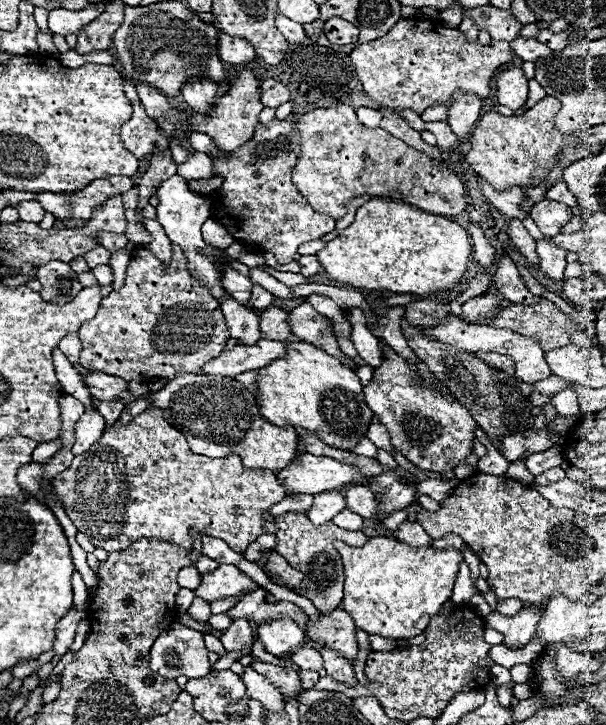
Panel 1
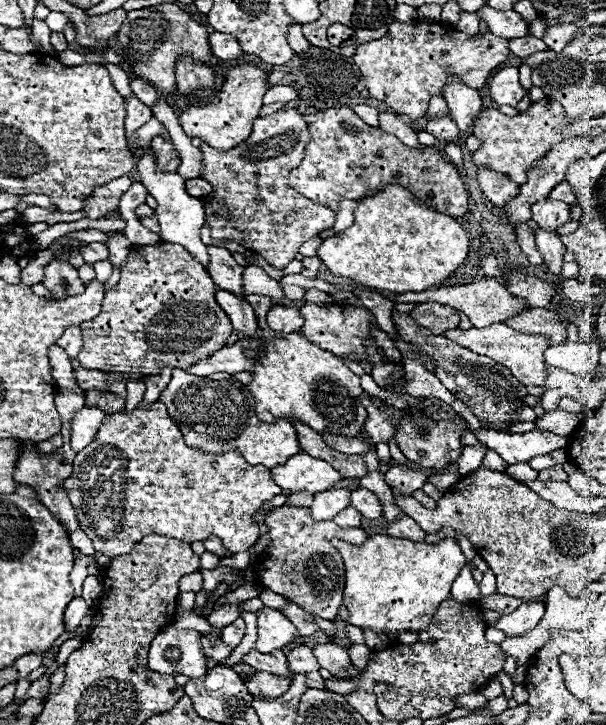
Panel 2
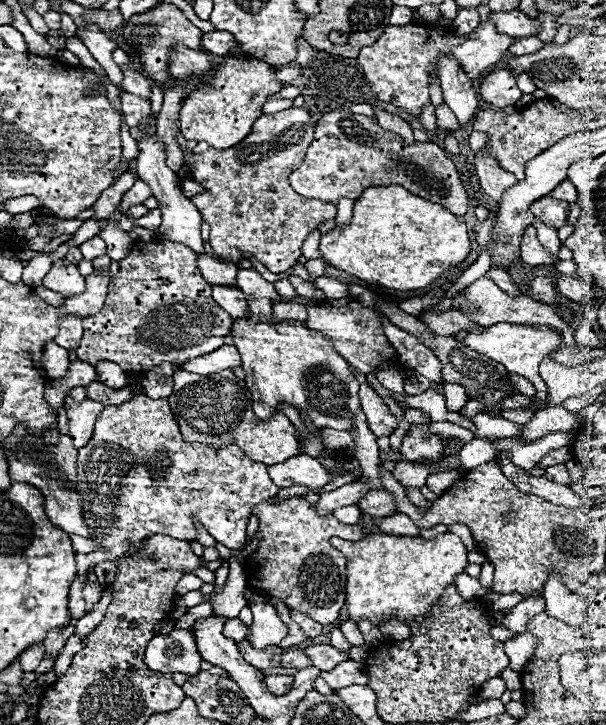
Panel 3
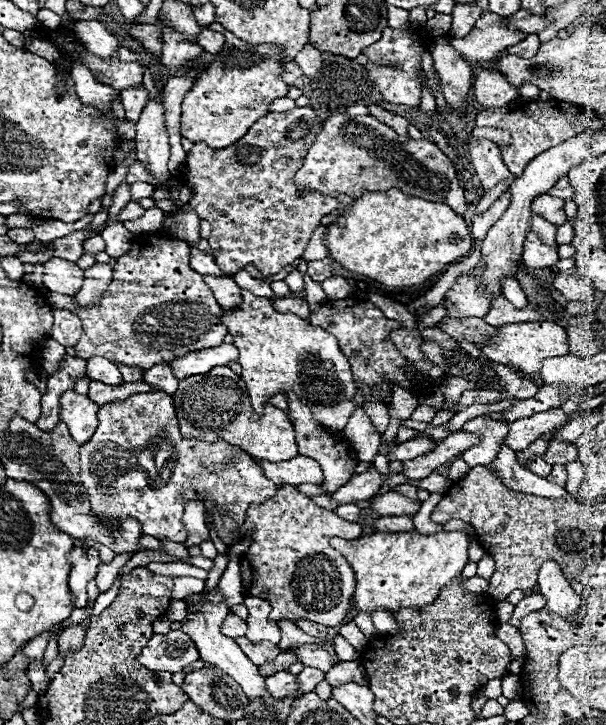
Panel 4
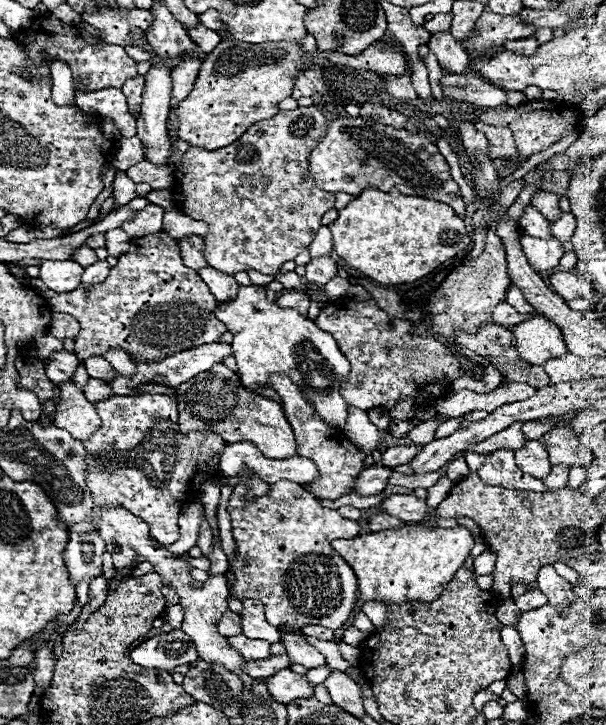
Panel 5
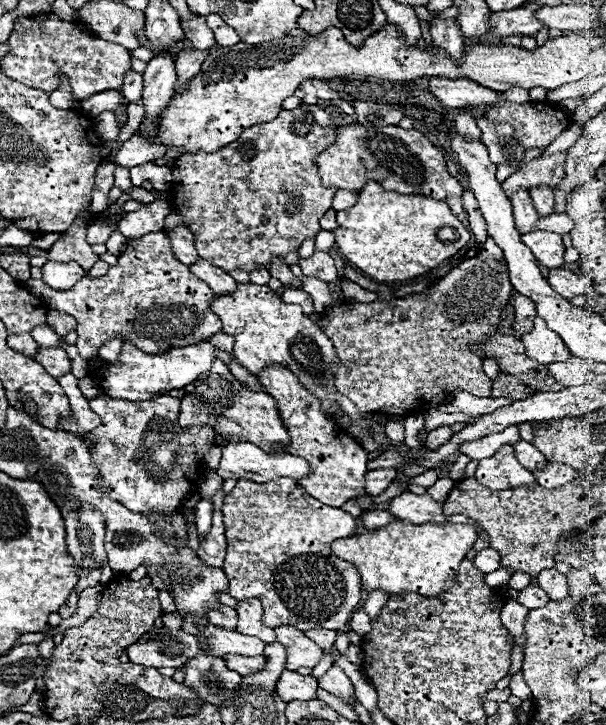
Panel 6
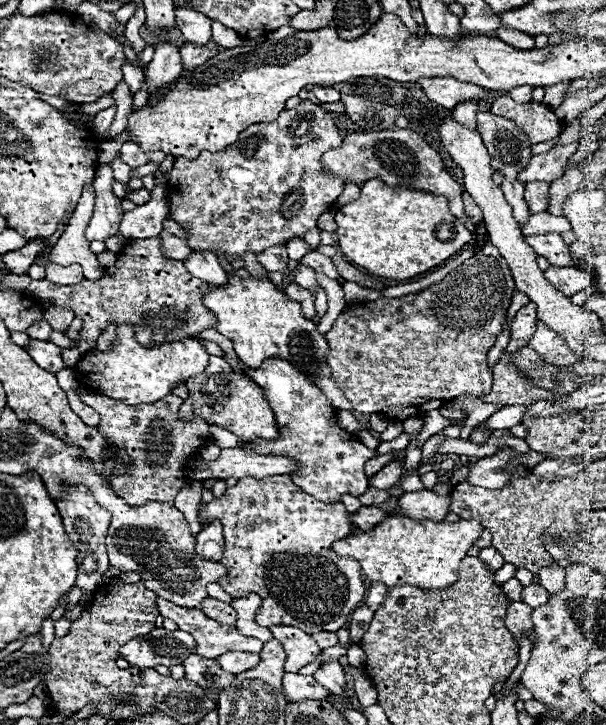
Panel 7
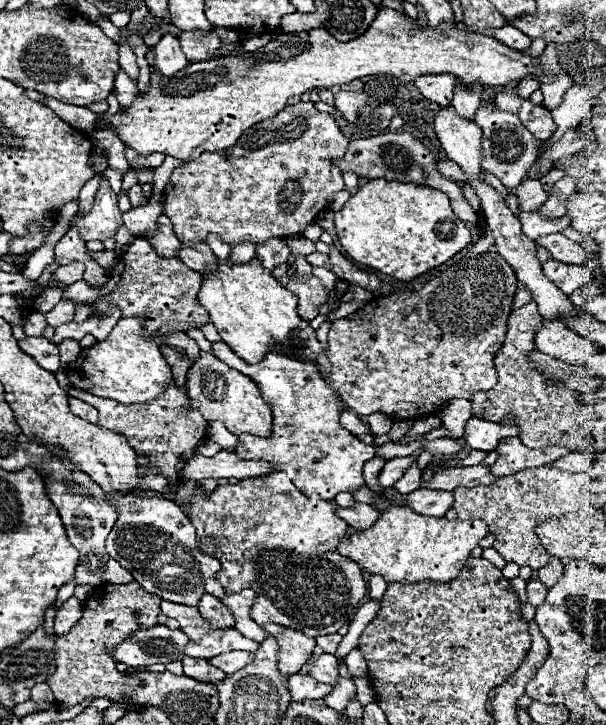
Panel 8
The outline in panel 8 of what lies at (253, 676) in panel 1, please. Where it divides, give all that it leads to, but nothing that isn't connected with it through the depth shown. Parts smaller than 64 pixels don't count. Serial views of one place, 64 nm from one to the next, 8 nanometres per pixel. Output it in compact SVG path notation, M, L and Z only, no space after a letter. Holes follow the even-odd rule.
M292 674L288 676L288 688L292 698L298 700L318 700L332 692L332 686L324 686L322 682L316 682L310 674Z

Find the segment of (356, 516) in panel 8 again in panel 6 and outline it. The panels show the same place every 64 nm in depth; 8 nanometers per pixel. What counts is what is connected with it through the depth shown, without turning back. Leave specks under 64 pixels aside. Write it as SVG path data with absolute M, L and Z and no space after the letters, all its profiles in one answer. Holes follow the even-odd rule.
M366 510L362 514L362 524L368 528L368 530L374 530L374 528L382 528L386 526L390 520L394 520L394 516L386 510Z

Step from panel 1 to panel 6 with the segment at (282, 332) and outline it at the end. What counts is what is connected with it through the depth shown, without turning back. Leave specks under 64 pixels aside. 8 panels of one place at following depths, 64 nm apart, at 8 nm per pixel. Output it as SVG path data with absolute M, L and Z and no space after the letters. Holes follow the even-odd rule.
M294 286L286 288L286 290L282 292L282 300L288 302L288 304L300 304L306 316L310 316L310 314L314 312L314 306L312 306L312 298L310 298L310 294L304 292L304 290L300 290L300 288L294 288Z

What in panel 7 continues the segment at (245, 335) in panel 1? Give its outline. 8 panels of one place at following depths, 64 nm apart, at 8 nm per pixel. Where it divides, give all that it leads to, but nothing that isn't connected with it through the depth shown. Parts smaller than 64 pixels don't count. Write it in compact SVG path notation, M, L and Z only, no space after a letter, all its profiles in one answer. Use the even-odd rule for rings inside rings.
M192 252L186 258L186 268L192 276L212 284L212 286L222 286L226 284L226 272L222 270L222 266L218 264L218 256L216 254L208 254L208 252Z

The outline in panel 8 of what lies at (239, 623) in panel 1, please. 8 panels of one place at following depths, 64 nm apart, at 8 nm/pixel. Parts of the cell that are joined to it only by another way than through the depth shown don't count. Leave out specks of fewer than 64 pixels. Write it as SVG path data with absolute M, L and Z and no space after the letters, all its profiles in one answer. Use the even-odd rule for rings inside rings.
M204 594L204 598L200 598L198 610L200 610L200 616L204 616L204 620L210 622L210 626L216 626L216 628L232 628L234 626L232 612L212 594Z

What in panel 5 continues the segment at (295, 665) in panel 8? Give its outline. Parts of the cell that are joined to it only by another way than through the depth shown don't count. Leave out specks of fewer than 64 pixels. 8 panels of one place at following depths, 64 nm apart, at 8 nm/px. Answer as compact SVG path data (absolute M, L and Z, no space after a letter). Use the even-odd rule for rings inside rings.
M280 632L280 642L286 646L286 654L290 658L290 666L294 664L302 664L306 668L316 668L316 666L324 666L326 660L324 656L306 642L306 638L302 634L296 632Z

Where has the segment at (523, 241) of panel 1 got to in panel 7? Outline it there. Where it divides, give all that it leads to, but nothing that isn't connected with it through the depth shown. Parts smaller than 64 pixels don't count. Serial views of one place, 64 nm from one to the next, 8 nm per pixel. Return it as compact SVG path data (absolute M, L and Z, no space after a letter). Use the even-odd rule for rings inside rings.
M542 234L542 236L528 236L528 244L536 250L536 254L542 254L550 260L554 266L574 266L578 264L576 258L570 254L570 244L564 242L560 234Z

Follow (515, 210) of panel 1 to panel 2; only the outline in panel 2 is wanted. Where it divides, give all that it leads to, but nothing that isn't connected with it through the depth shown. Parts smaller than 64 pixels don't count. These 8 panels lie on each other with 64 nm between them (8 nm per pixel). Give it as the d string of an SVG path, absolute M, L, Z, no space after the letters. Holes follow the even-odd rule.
M486 166L478 168L478 184L482 188L482 192L488 196L488 200L496 206L504 206L510 198L514 198L518 194L518 186L516 182L510 182L508 178L504 178L502 174L496 174L494 170L488 170Z

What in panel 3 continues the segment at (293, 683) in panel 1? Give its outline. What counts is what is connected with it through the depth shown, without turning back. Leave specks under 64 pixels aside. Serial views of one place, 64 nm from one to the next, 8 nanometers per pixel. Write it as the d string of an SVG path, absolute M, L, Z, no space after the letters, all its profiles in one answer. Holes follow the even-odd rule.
M242 640L238 644L238 648L246 654L246 660L262 672L276 670L282 660L282 654L284 654L284 650L280 646L268 646L268 650L256 650L254 646L250 646L248 640Z

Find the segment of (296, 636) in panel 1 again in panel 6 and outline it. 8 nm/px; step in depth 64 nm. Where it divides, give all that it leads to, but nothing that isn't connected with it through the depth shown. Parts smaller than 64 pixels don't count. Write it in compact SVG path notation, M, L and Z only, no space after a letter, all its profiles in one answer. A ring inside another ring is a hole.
M248 598L248 600L240 600L236 606L238 612L238 632L246 634L246 636L256 636L260 640L274 642L276 634L272 628L262 624L262 604L258 598Z

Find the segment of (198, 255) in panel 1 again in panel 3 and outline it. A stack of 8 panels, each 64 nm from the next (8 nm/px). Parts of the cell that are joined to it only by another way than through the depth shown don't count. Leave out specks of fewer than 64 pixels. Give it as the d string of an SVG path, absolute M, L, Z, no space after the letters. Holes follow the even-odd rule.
M142 134L138 140L138 158L136 158L136 170L140 174L140 178L144 182L148 182L148 186L152 188L152 196L158 200L160 210L162 210L162 226L158 228L158 236L160 238L168 238L172 242L182 242L186 246L190 246L196 254L204 252L204 240L200 238L200 224L202 224L202 216L198 212L198 208L192 204L190 198L182 196L182 190L178 186L178 178L176 172L172 172L166 166L166 154L164 154L164 144L158 140L156 134Z

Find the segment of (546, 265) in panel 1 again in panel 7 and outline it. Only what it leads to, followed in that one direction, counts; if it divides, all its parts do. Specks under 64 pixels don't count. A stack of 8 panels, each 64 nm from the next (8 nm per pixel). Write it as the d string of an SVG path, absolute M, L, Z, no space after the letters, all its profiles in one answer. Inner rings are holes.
M478 112L478 132L482 134L484 146L490 154L490 166L502 174L502 190L504 196L508 200L508 204L512 206L514 218L520 222L520 226L528 220L528 206L524 200L524 184L518 180L518 172L524 170L524 166L528 166L528 162L532 160L532 144L528 142L528 136L510 120L510 118L500 118L492 112Z

